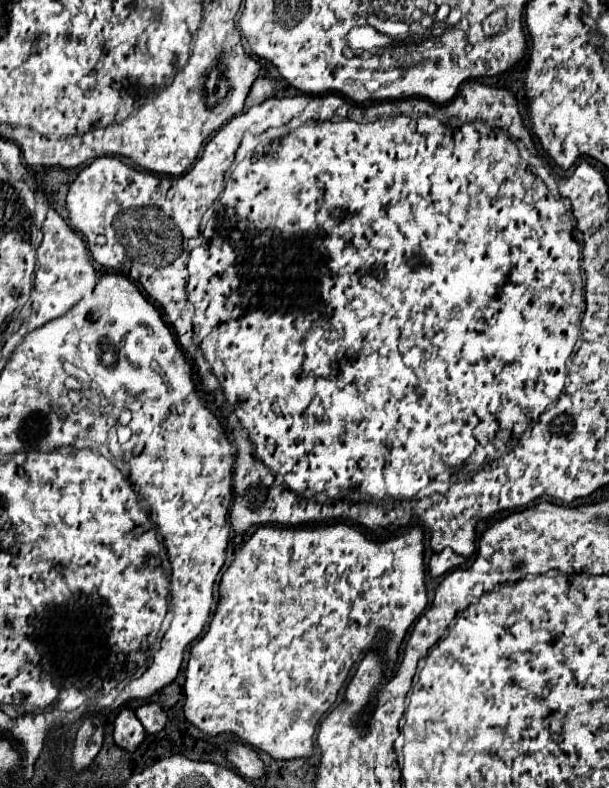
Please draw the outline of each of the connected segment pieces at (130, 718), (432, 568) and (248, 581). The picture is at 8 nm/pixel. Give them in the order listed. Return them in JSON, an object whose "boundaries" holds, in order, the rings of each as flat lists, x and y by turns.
{"boundaries":[[[121,708,113,720,113,726,115,726,113,732,115,744,125,750,135,750,145,738,143,724,139,722,139,718,131,708]],[[445,548,443,552,437,552,437,554,431,556,431,560,429,560,429,574,431,574,433,578,443,576,445,572,461,566,463,562,465,562,463,556,457,556,451,548]],[[343,522,323,526,323,528,279,528,279,526,259,526,253,536,245,542,239,556,233,560,229,570,223,574,219,584,219,602,217,610,213,614,213,620,209,624,209,630,205,636,201,636,189,656,189,664,185,670,185,716,189,722,193,722,201,732,209,736,217,734,235,734,237,740,251,744,259,750,265,750,273,758,307,758,313,752,313,734,319,720,327,714,337,700,337,690,345,684,349,672,357,658,363,658,371,646,379,640,383,632,391,634,397,640,403,640,407,628,415,622,417,616,427,606,425,596,425,568,423,568,423,532,419,526,413,526,411,530,393,536,389,540,371,540,367,538,359,528,347,526]]]}

